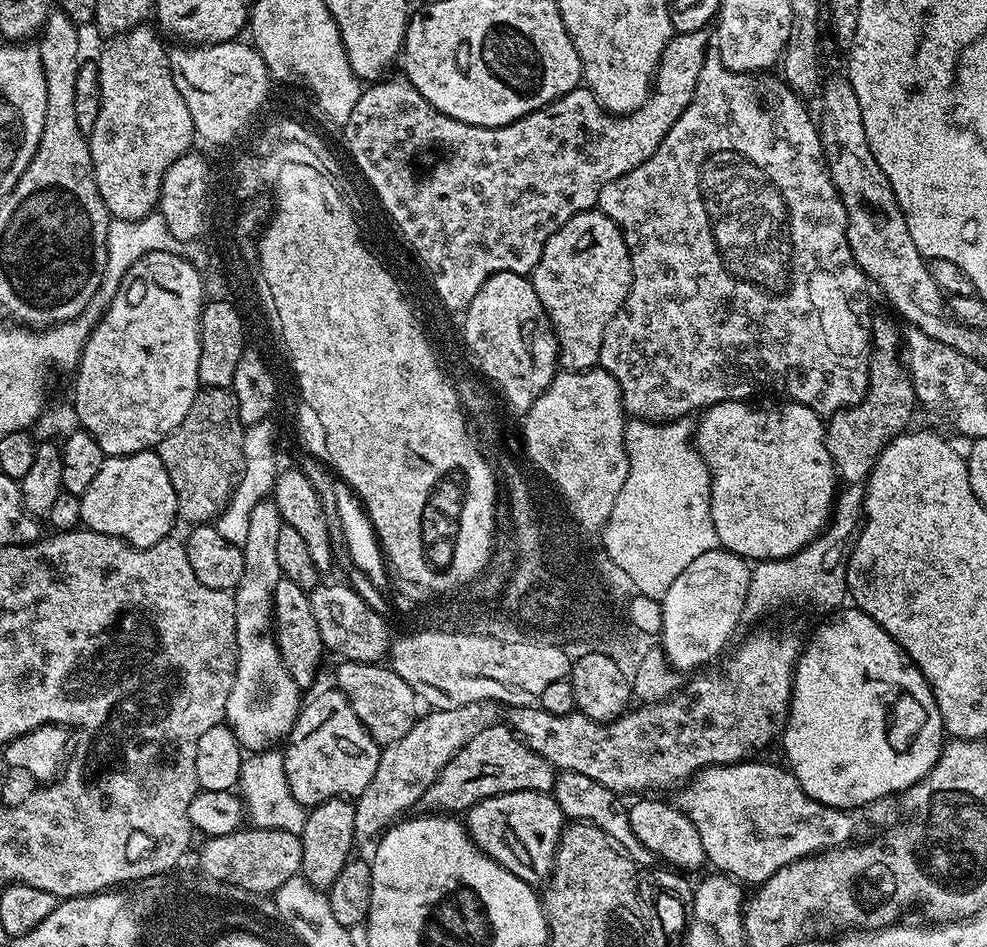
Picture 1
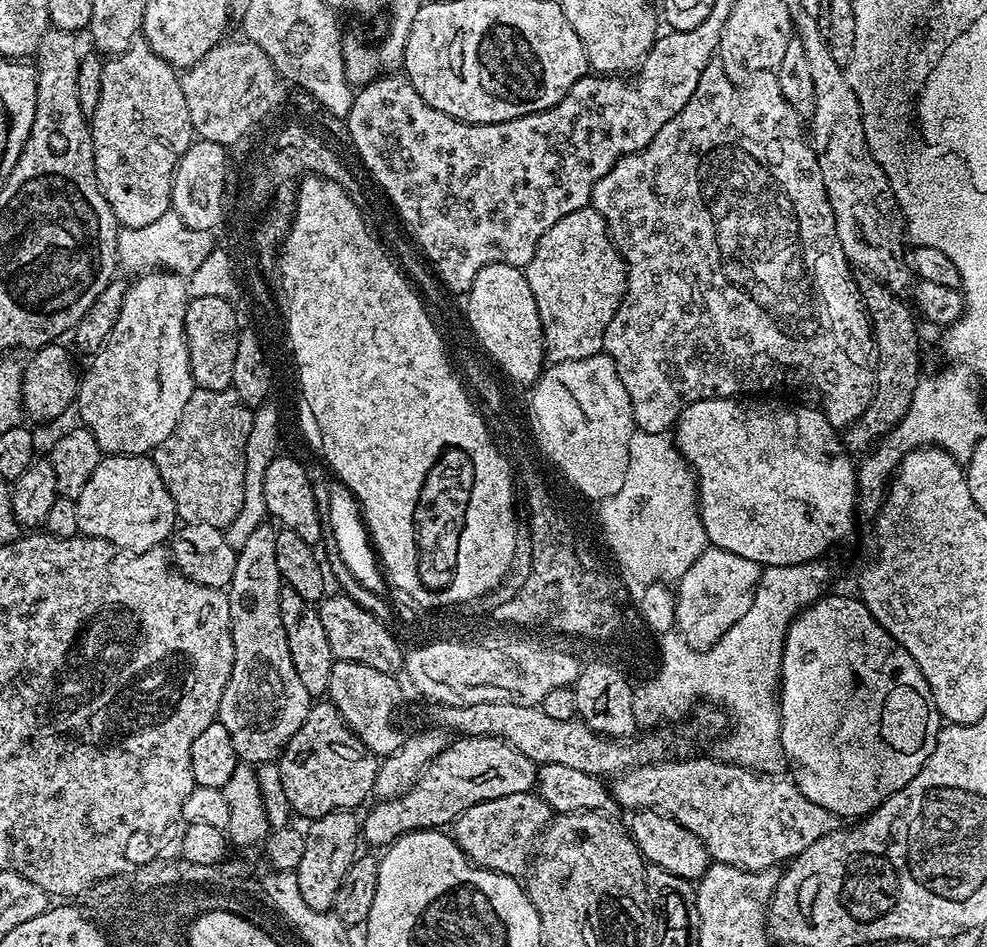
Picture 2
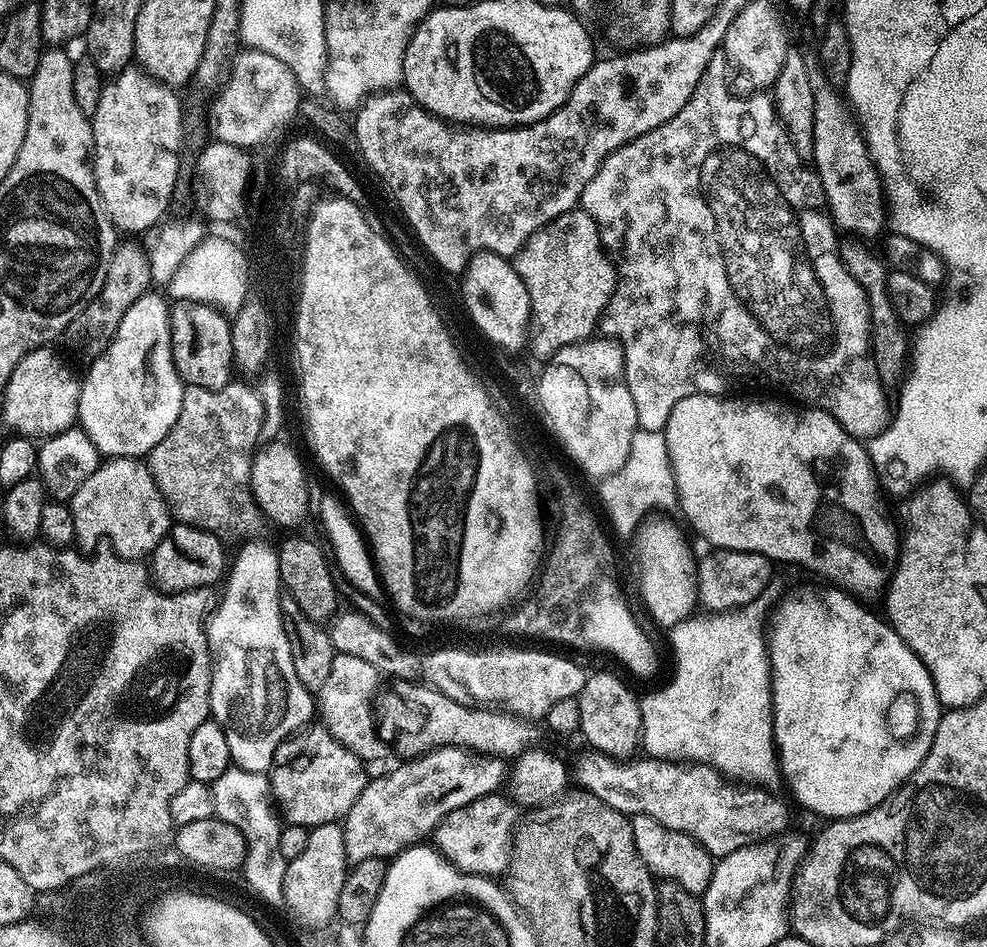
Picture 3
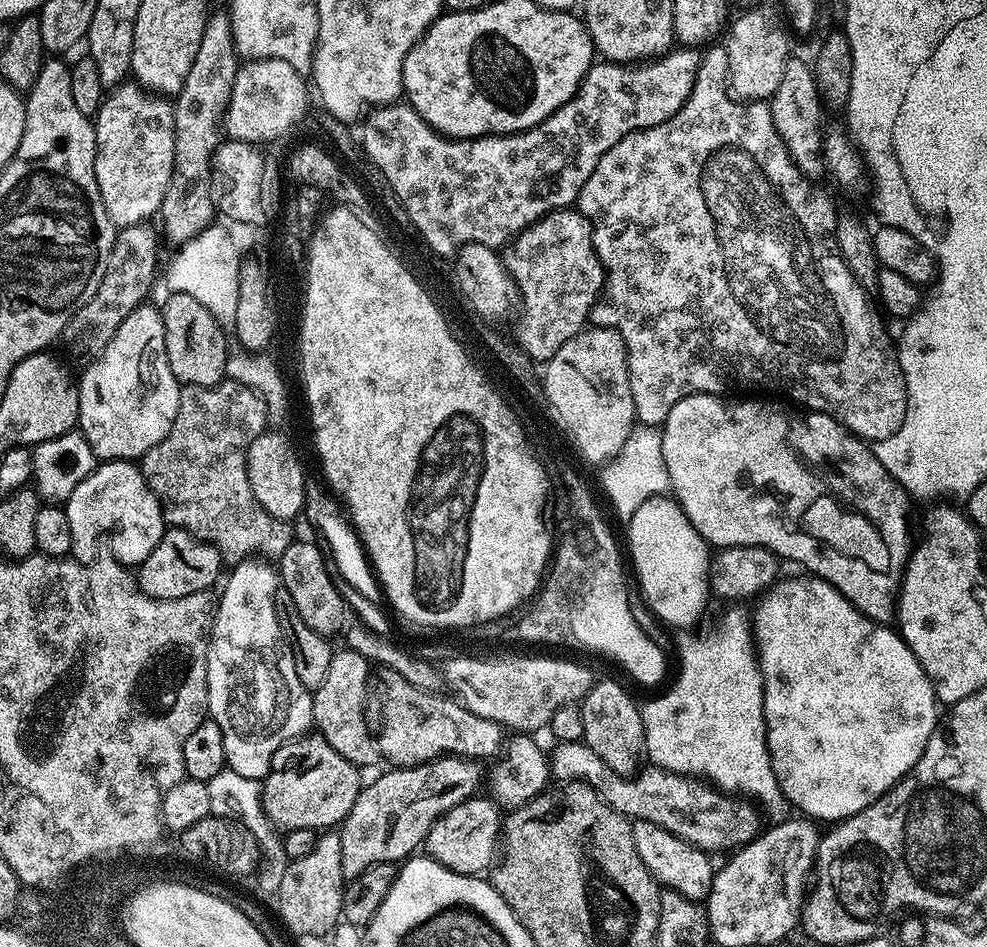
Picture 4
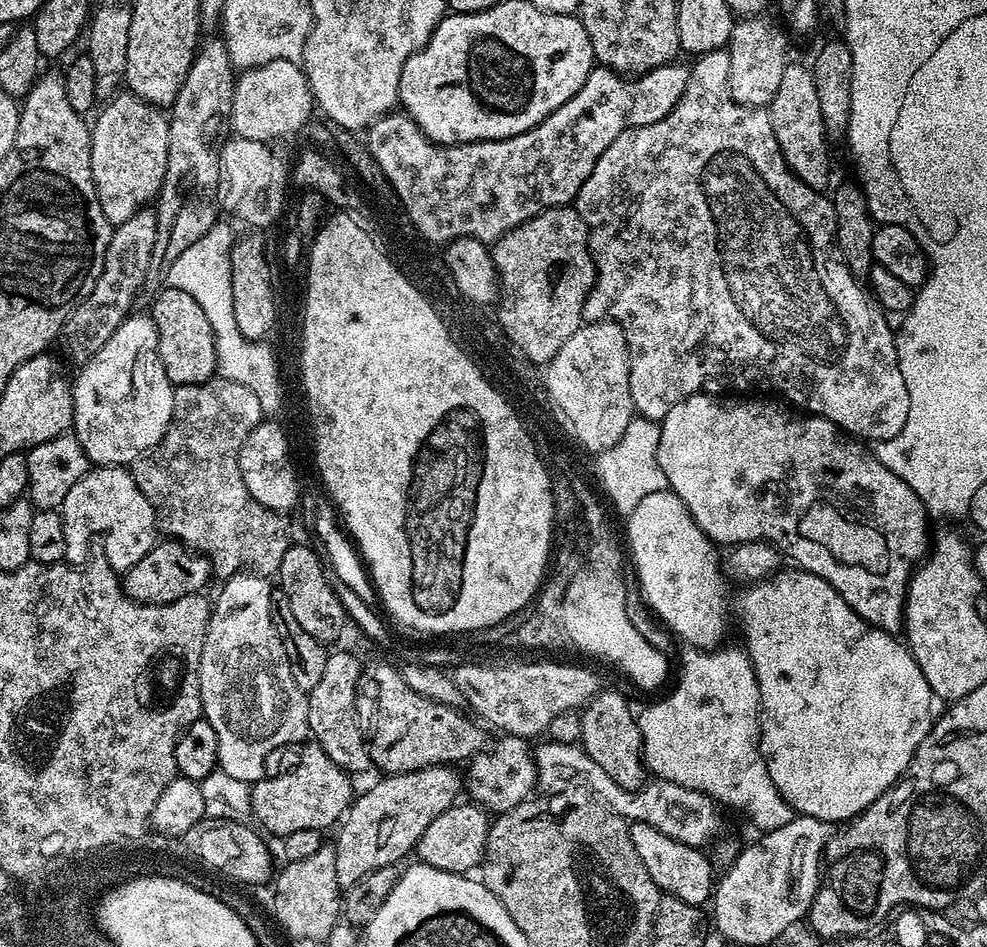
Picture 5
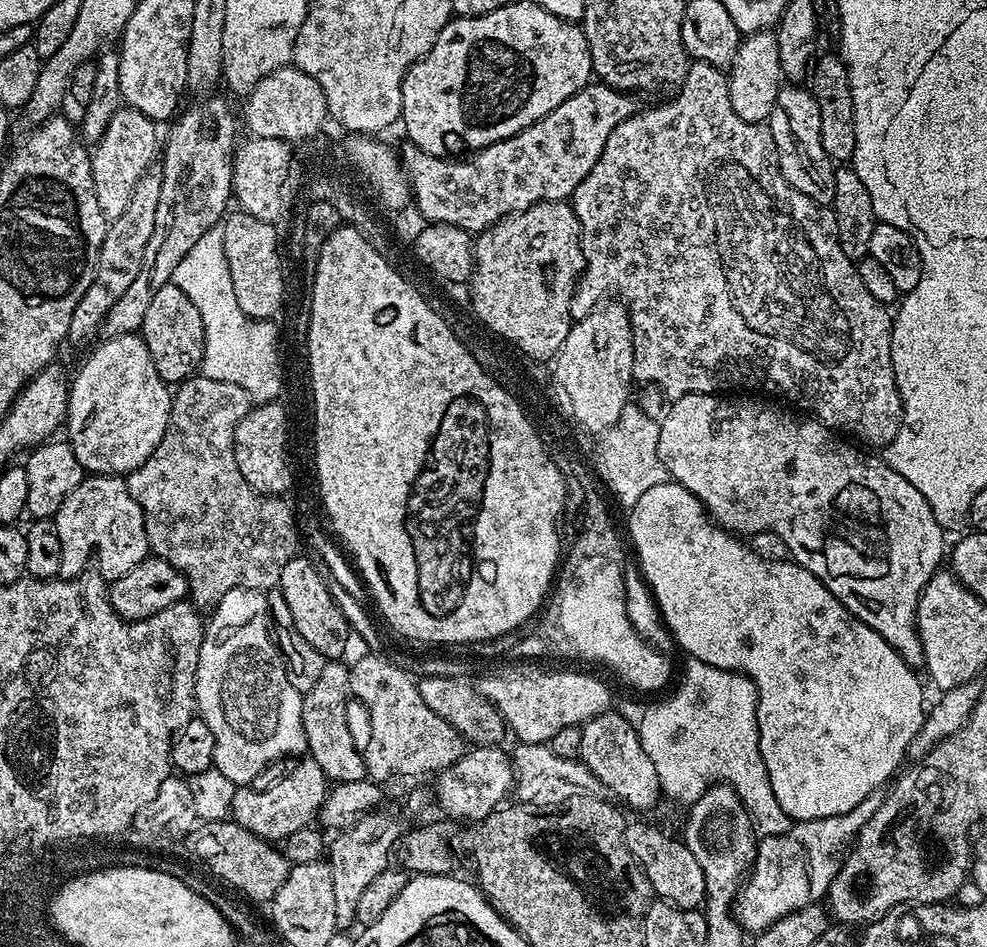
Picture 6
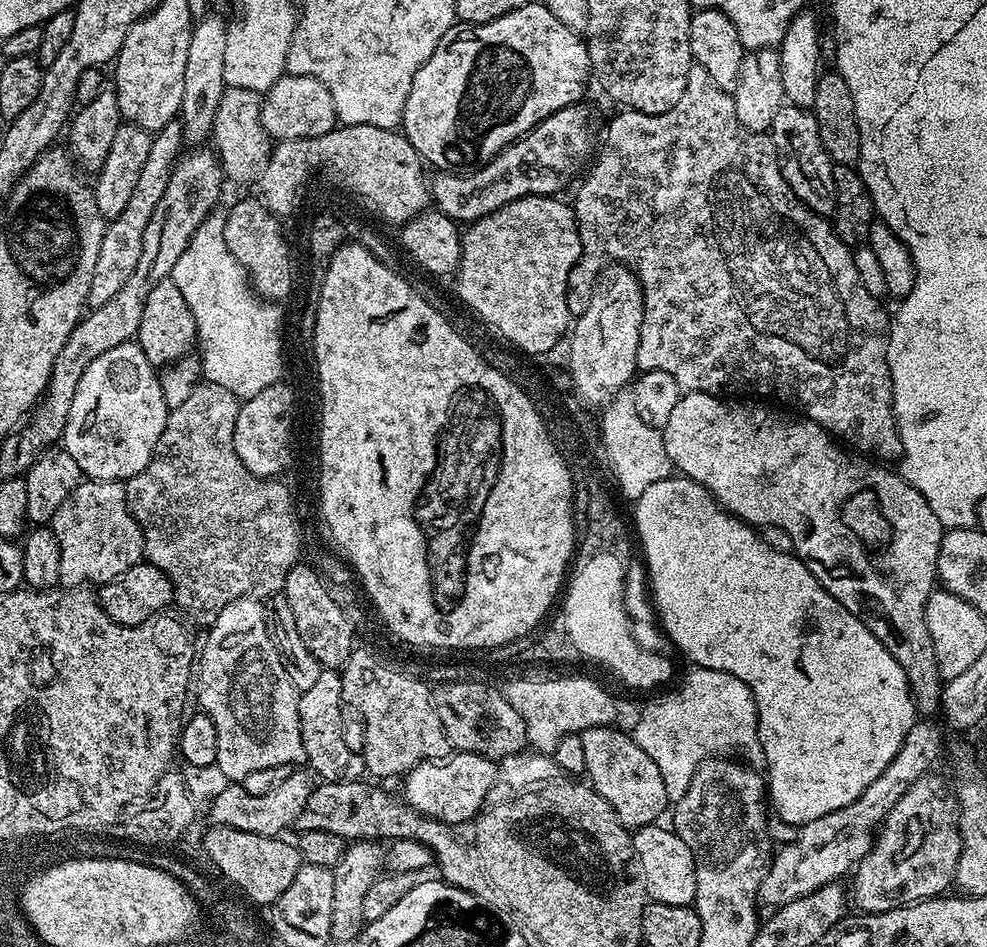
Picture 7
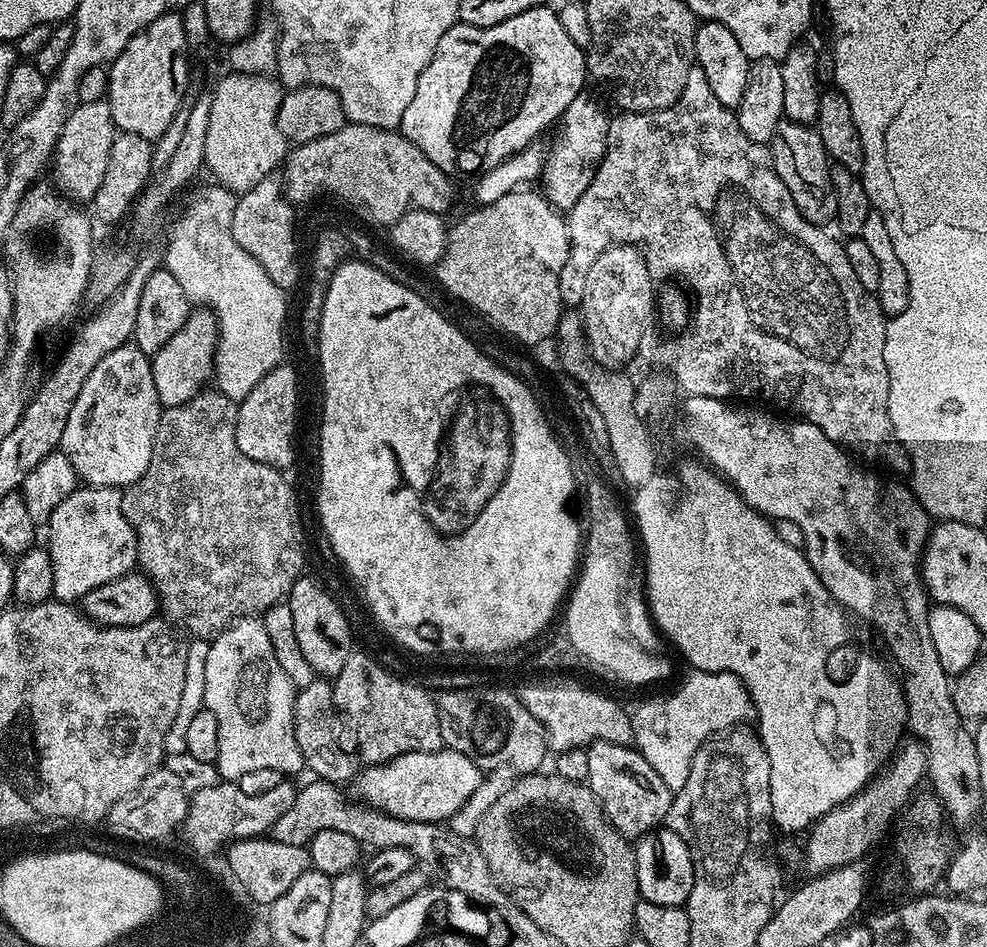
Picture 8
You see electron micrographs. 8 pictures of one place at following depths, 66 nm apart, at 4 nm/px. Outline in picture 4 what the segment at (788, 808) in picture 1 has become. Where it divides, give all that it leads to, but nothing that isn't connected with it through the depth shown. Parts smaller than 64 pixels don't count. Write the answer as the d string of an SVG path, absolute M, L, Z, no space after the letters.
M581 741L557 743L555 747L550 752L550 770L555 779L557 776L564 780L560 782L583 782L614 811L632 820L654 822L654 826L670 830L670 834L698 846L706 853L728 854L761 835L761 809L751 799L729 794L704 778L683 776L681 772L655 766L641 767L635 774L624 776L610 770L610 766L606 766L606 762L602 762L602 758L598 758L598 754L594 754L594 750Z

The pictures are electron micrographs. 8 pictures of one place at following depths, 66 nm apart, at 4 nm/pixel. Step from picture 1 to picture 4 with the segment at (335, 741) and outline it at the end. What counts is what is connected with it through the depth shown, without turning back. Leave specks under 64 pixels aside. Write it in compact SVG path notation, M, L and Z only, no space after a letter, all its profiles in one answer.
M318 734L301 739L299 744L300 757L289 768L273 767L264 777L264 813L273 826L284 832L293 832L299 828L335 829L343 824L350 814L350 806L354 806L358 798L362 787L361 769L342 758L342 754L338 754L338 750L334 750L334 746L330 746L330 742Z

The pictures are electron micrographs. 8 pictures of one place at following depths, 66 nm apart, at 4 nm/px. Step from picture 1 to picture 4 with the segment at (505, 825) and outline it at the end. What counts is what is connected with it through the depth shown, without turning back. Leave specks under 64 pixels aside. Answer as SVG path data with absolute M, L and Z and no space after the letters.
M477 794L446 810L446 814L442 814L434 826L430 826L423 842L427 855L463 876L480 876L484 871L487 873L498 856L498 845L502 840L502 809L495 800L484 796Z

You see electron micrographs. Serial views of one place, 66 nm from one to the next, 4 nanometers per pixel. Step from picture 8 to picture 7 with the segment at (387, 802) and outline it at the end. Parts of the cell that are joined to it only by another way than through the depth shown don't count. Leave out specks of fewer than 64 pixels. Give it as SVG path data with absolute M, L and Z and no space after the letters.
M453 751L444 760L423 760L403 777L403 799L423 816L432 816L443 824L461 826L485 807L490 786L496 781L496 764L477 753Z

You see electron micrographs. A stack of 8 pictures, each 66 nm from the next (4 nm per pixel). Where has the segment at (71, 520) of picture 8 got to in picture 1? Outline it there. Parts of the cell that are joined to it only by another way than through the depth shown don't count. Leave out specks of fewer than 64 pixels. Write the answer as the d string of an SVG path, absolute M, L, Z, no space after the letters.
M159 451L135 452L129 456L109 456L102 462L102 470L90 482L90 486L80 495L83 527L98 534L110 534L114 538L130 544L134 548L149 548L160 540L169 539L172 523L177 523L176 495L174 486L170 486L170 474L162 466Z

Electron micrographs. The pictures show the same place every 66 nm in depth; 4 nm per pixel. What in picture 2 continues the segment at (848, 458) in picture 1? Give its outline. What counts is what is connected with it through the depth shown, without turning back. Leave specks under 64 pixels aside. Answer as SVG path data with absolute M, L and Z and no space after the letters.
M857 275L855 282L860 297L864 300L864 309L868 312L868 323L872 326L876 369L876 394L872 398L872 405L842 436L848 451L859 454L864 451L867 453L873 445L900 425L906 410L910 410L910 402L914 398L914 390L920 385L922 373L920 373L920 336L916 333L917 317L909 303L907 306L902 301L904 299L872 276Z

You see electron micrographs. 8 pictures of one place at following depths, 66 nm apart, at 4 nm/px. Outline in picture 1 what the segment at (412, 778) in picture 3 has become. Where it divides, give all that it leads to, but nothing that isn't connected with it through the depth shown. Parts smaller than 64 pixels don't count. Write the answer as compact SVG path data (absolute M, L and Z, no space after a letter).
M497 722L483 728L438 774L438 778L426 790L423 807L436 814L464 814L479 800L500 796L503 792L553 791L558 772L546 758L530 750L507 723Z

